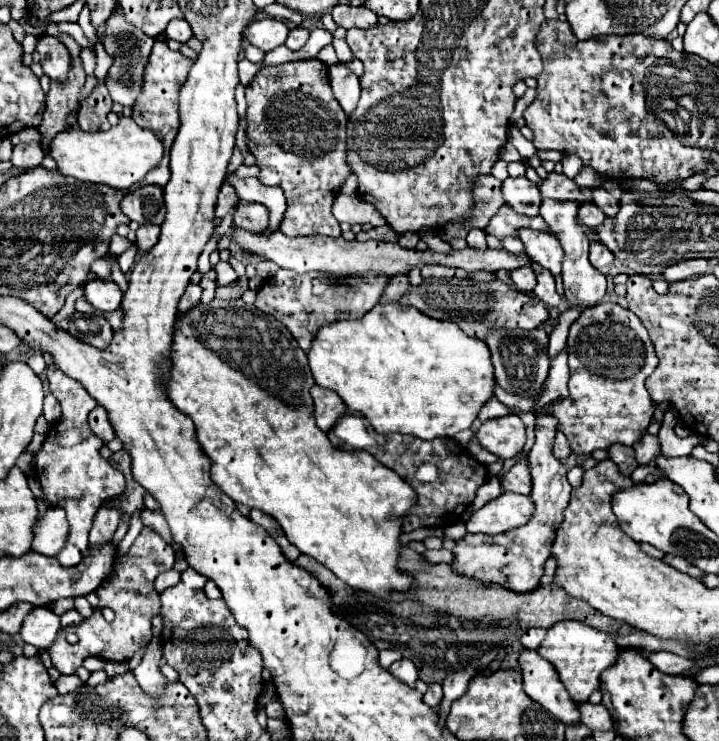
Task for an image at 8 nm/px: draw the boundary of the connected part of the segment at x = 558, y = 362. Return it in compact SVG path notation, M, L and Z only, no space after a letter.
M563 351L561 355L557 355L551 361L551 369L549 369L549 377L547 377L547 387L543 397L539 399L539 403L535 405L537 411L541 411L541 407L545 403L551 403L557 397L565 397L567 395L567 381L569 381L569 369L567 369L567 353Z

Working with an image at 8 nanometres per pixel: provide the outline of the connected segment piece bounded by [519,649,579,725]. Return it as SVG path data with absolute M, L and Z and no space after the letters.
M523 649L519 655L519 667L523 673L525 693L539 701L549 713L553 713L563 723L579 723L577 705L569 699L561 679L557 679L557 671L537 655L533 649Z

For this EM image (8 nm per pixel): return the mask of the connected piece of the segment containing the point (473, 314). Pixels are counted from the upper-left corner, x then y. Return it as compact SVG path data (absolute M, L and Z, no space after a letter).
M429 277L423 279L419 287L411 287L401 297L401 303L413 305L421 309L425 315L435 319L451 319L459 327L463 327L467 335L479 341L485 341L485 331L489 331L489 327L505 327L505 331L509 329L533 331L549 317L549 309L533 293L515 291L501 279L493 279L489 283L477 283L473 279L459 279L459 277L451 279Z

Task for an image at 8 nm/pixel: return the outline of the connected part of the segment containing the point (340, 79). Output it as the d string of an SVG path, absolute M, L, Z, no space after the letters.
M333 65L329 67L329 79L331 79L331 87L335 97L339 99L339 105L343 107L343 111L347 115L351 115L357 107L357 99L359 99L359 77L345 65Z

